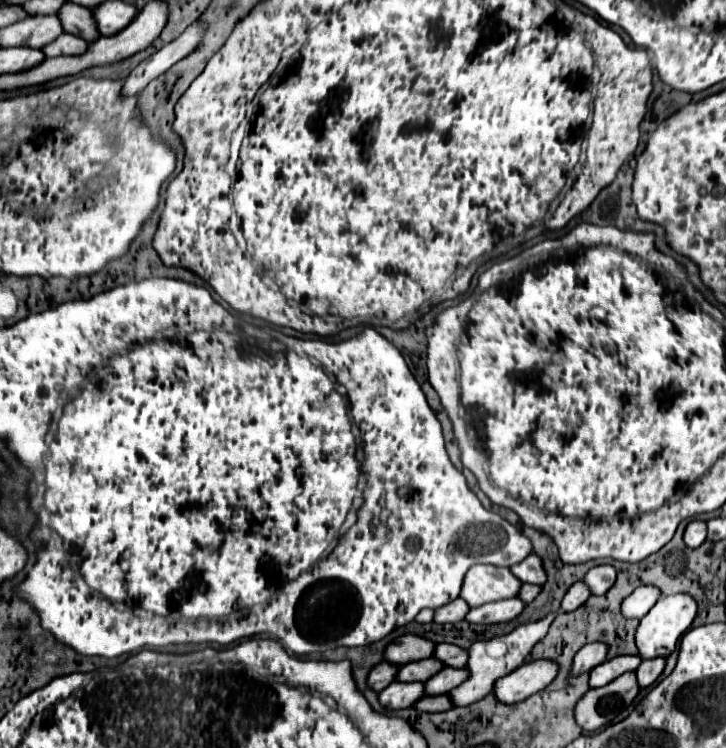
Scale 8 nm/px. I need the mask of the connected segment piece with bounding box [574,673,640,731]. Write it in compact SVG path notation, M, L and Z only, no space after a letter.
M624 673L604 687L588 689L584 697L576 703L576 723L584 731L602 729L606 723L612 723L612 719L634 701L638 691L640 689L634 673Z

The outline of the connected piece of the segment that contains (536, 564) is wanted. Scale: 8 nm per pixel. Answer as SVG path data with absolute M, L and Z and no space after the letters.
M528 555L520 563L512 565L510 571L522 581L522 583L536 583L542 585L546 581L546 573L542 569L542 561L538 555Z

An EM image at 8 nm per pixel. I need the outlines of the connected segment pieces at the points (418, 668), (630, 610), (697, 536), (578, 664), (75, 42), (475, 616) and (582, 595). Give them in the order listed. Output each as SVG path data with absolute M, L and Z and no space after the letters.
M422 659L422 661L412 661L402 667L398 667L396 681L426 681L430 679L436 671L440 671L444 665L438 659Z
M650 585L638 587L632 595L628 595L622 601L622 615L626 619L642 619L644 613L650 611L650 607L660 599L660 591Z
M692 521L692 523L688 523L688 527L684 531L684 543L690 549L696 549L704 541L706 541L706 523L704 521Z
M588 643L588 645L584 645L576 653L576 657L574 657L570 675L578 677L580 673L592 671L596 665L600 665L600 663L606 661L606 653L608 653L608 647L604 643Z
M62 33L56 41L48 43L42 51L46 57L58 57L58 55L80 55L86 51L86 41L82 37L70 35L70 33Z
M512 597L512 599L504 599L504 601L494 601L494 603L484 603L480 607L472 607L468 611L468 615L466 615L466 621L484 623L484 625L504 623L504 621L514 619L522 609L524 609L524 603L518 597Z
M582 581L574 583L574 585L566 591L566 595L564 595L564 599L562 599L562 611L574 611L574 609L578 609L582 603L586 603L588 597L590 597L588 587L586 587Z

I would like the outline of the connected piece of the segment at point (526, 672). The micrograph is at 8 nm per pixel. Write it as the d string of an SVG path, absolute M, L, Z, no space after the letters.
M532 661L514 669L510 675L500 677L492 687L492 693L500 703L520 703L542 691L556 677L556 673L558 665L554 661Z

